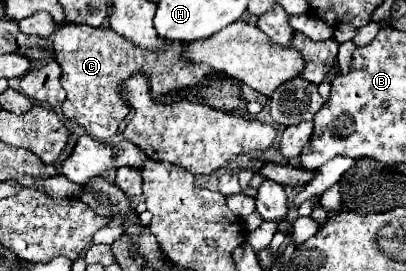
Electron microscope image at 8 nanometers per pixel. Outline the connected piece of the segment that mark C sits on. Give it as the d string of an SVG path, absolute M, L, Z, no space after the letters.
M68 21L62 23L52 37L52 49L56 53L54 59L62 67L62 87L66 89L66 101L62 103L64 117L82 125L88 135L106 141L116 135L120 123L128 115L128 105L122 99L120 83L132 75L146 75L150 81L150 93L154 97L202 85L206 77L218 75L218 71L208 69L208 65L184 61L184 45L188 43L172 41L172 45L168 45L164 51L140 49L110 27L90 27Z

